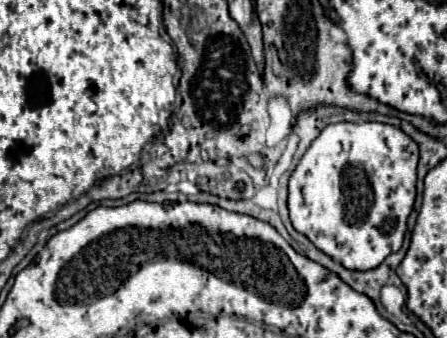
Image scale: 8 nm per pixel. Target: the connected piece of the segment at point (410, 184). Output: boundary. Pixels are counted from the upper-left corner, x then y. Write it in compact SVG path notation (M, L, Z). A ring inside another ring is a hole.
M339 122L327 126L307 148L289 178L289 218L297 232L305 234L321 252L347 270L373 270L403 242L407 218L415 202L417 144L399 128L379 122Z

